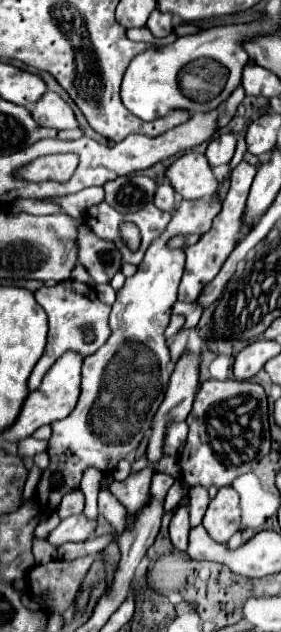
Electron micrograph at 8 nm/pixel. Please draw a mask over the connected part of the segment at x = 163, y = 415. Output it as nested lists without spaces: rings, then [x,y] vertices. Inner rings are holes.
[[[184,351],[182,357],[176,361],[174,371],[170,375],[166,397],[154,417],[152,425],[152,439],[146,449],[146,457],[156,463],[164,457],[162,443],[166,435],[168,421],[184,421],[192,409],[194,395],[198,391],[198,371],[200,371],[200,353]]]

